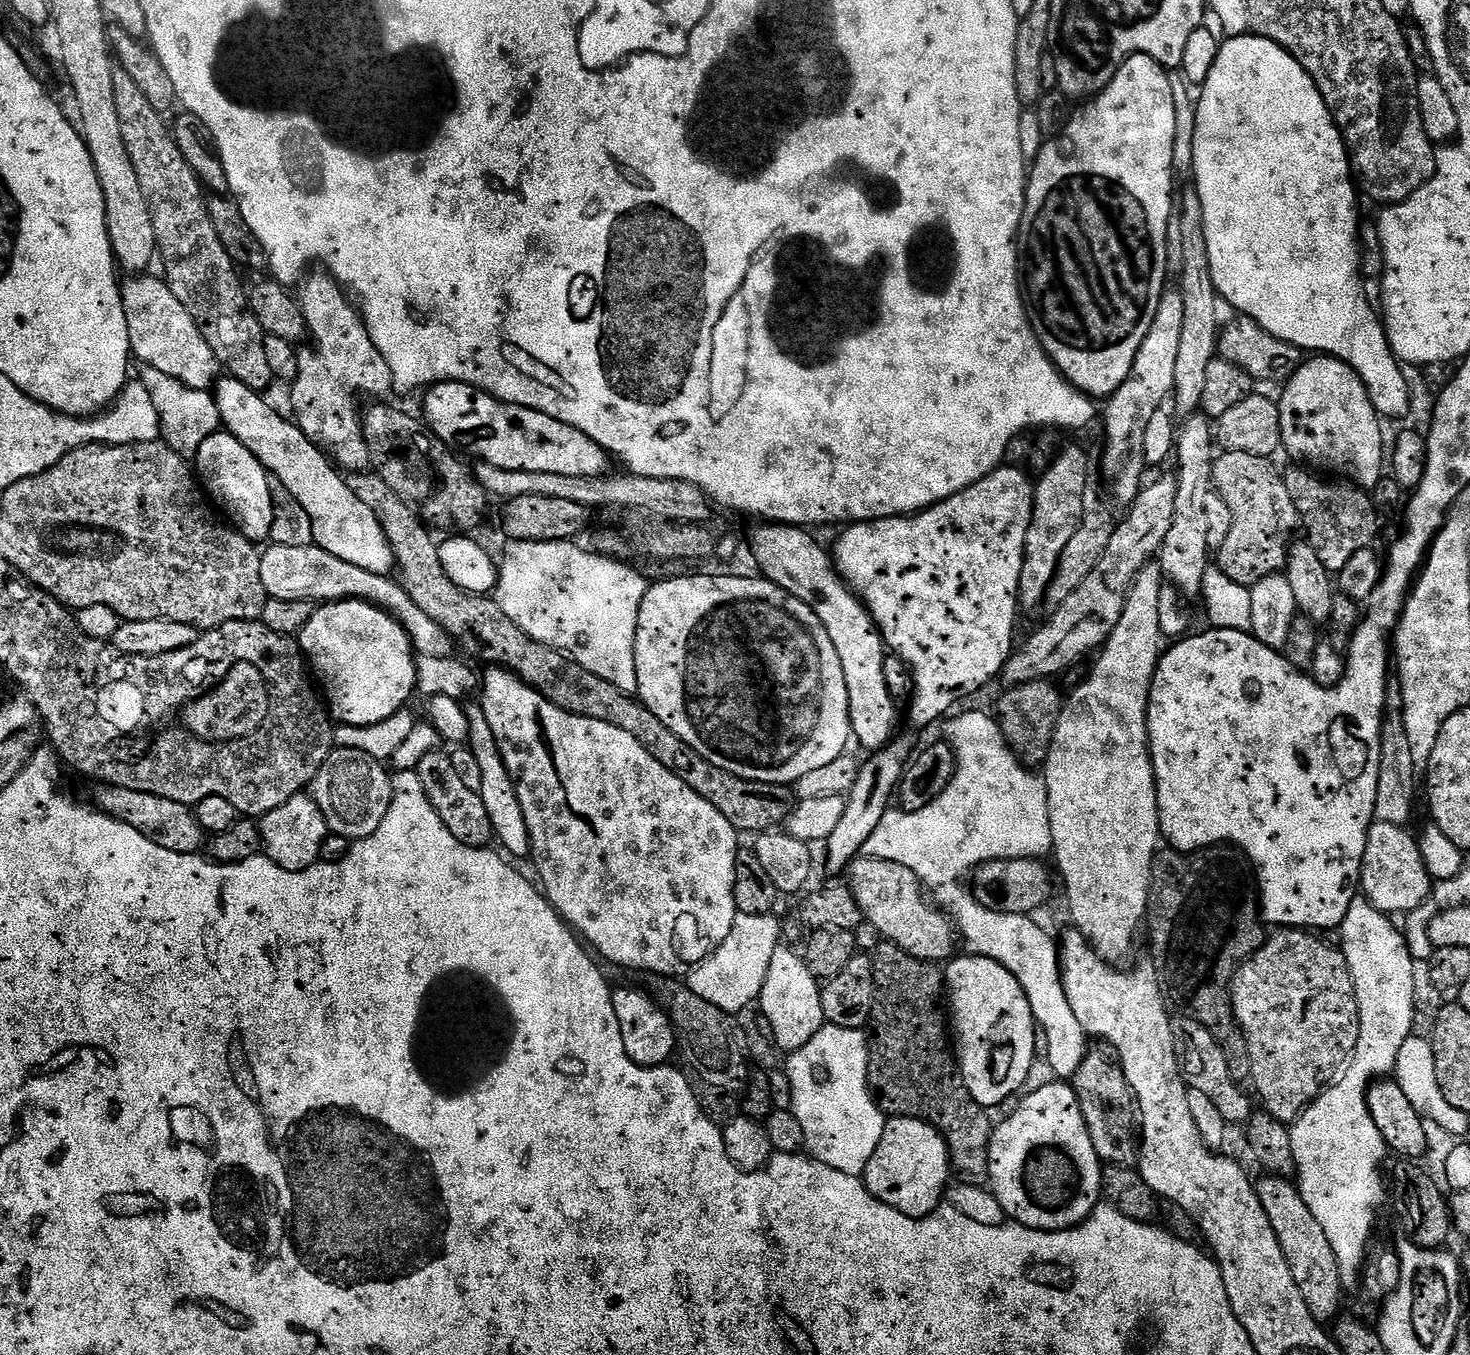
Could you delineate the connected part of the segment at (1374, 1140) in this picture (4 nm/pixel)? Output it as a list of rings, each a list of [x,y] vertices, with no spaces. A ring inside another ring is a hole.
[[[1358,894],[1354,902],[1350,902],[1350,910],[1340,923],[1338,935],[1352,975],[1356,1001],[1360,1007],[1358,1042],[1346,1070],[1341,1071],[1334,1082],[1327,1085],[1326,1094],[1321,1095],[1319,1101],[1310,1105],[1291,1125],[1292,1149],[1296,1163],[1295,1183],[1306,1206],[1310,1206],[1310,1214],[1314,1214],[1314,1218],[1318,1218],[1318,1223],[1322,1225],[1326,1242],[1334,1246],[1340,1281],[1348,1290],[1352,1290],[1355,1284],[1357,1287],[1366,1264],[1366,1253],[1362,1251],[1362,1246],[1370,1246],[1366,1234],[1374,1234],[1370,1220],[1364,1220],[1364,1212],[1376,1211],[1372,1208],[1374,1204],[1364,1204],[1364,1194],[1386,1194],[1385,1181],[1380,1181],[1380,1163],[1384,1160],[1384,1154],[1386,1155],[1386,1147],[1367,1106],[1369,1085],[1395,1073],[1399,1050],[1408,1036],[1413,1035],[1412,1023],[1416,1020],[1415,972],[1418,964],[1412,959],[1406,946],[1403,931],[1398,927],[1397,921],[1395,924],[1392,920],[1395,919],[1389,913],[1380,912],[1369,900],[1364,899],[1363,895]]]

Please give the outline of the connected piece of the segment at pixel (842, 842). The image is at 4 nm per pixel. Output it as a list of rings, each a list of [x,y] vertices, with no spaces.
[[[893,739],[887,746],[873,751],[872,756],[865,764],[859,765],[856,773],[856,781],[844,801],[842,818],[838,826],[834,826],[834,834],[826,842],[828,848],[828,868],[832,872],[843,873],[850,863],[859,857],[864,851],[864,846],[870,834],[878,828],[878,822],[882,822],[884,815],[890,811],[888,804],[897,795],[900,782],[904,778],[904,769],[913,755],[911,748],[904,740]]]

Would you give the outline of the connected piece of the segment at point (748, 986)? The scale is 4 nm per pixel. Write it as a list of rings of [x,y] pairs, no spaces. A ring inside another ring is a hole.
[[[775,915],[741,916],[734,918],[734,926],[730,926],[730,934],[726,934],[726,942],[718,946],[711,956],[696,965],[690,973],[690,986],[698,998],[706,998],[706,1002],[714,1002],[723,1012],[740,1014],[743,1008],[757,1003],[760,991],[770,968],[770,958],[781,947],[780,924]]]

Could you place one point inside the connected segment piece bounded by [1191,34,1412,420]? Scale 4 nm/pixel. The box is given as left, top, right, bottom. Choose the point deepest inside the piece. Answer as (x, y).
(1278, 196)

